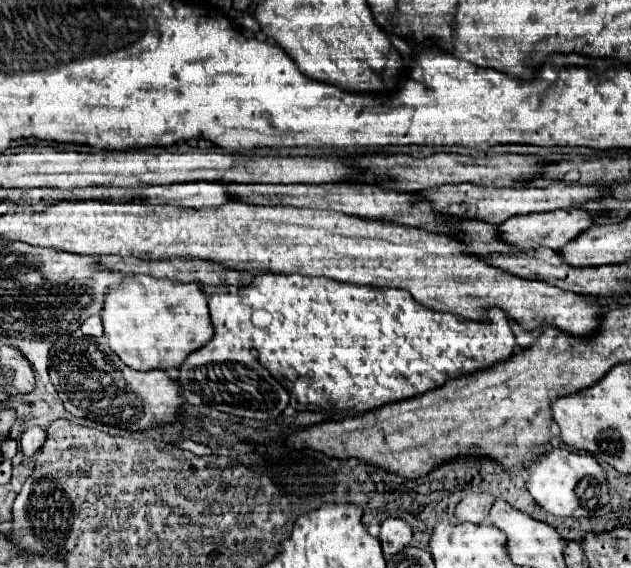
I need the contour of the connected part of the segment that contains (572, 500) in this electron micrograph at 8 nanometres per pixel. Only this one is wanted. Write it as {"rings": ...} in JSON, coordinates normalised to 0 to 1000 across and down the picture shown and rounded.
{"rings":[[[894,789],[865,792],[846,820],[837,824],[834,859],[846,884],[878,908],[938,908],[964,884],[960,831],[932,796],[903,796]]]}

